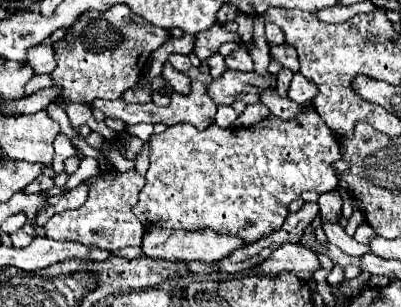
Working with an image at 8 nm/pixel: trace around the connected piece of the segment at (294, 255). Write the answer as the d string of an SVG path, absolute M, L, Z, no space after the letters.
M283 244L275 250L275 254L271 254L263 264L259 264L259 268L253 270L253 274L267 274L267 276L275 276L279 272L317 272L321 268L319 258L315 252L307 250L301 244Z

